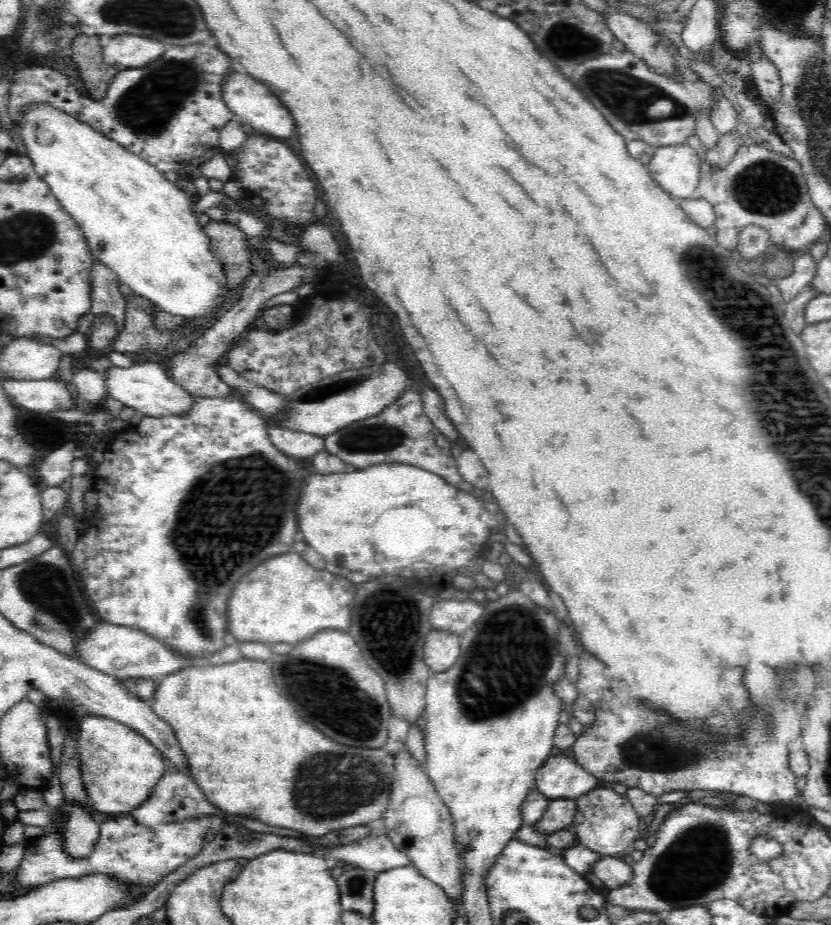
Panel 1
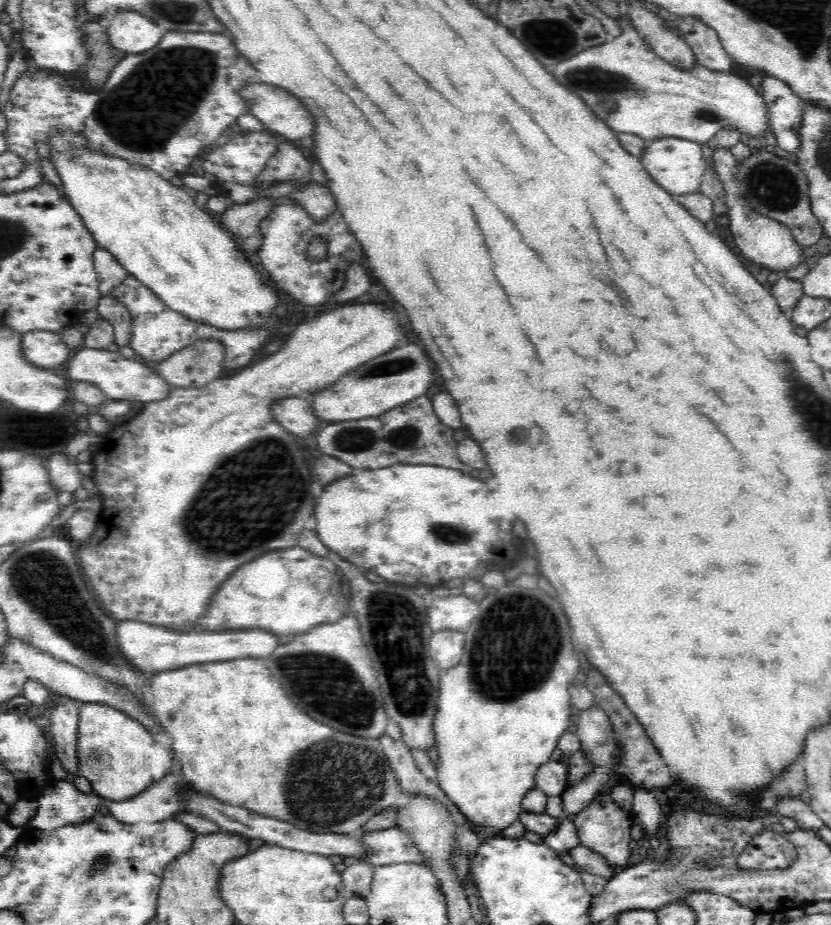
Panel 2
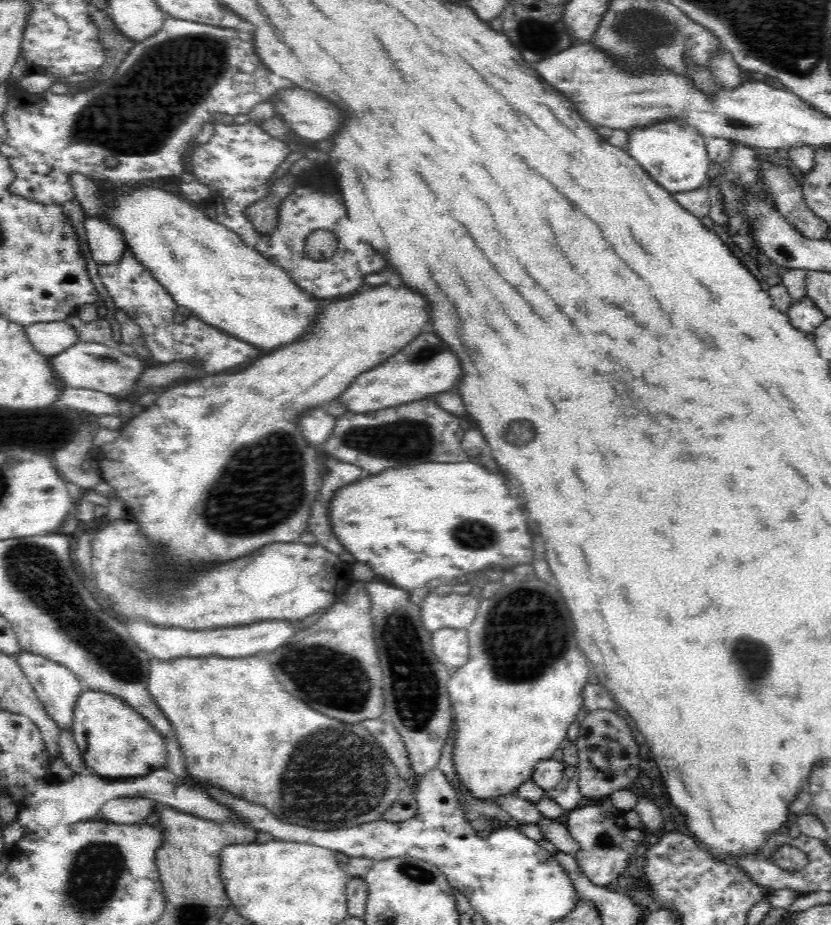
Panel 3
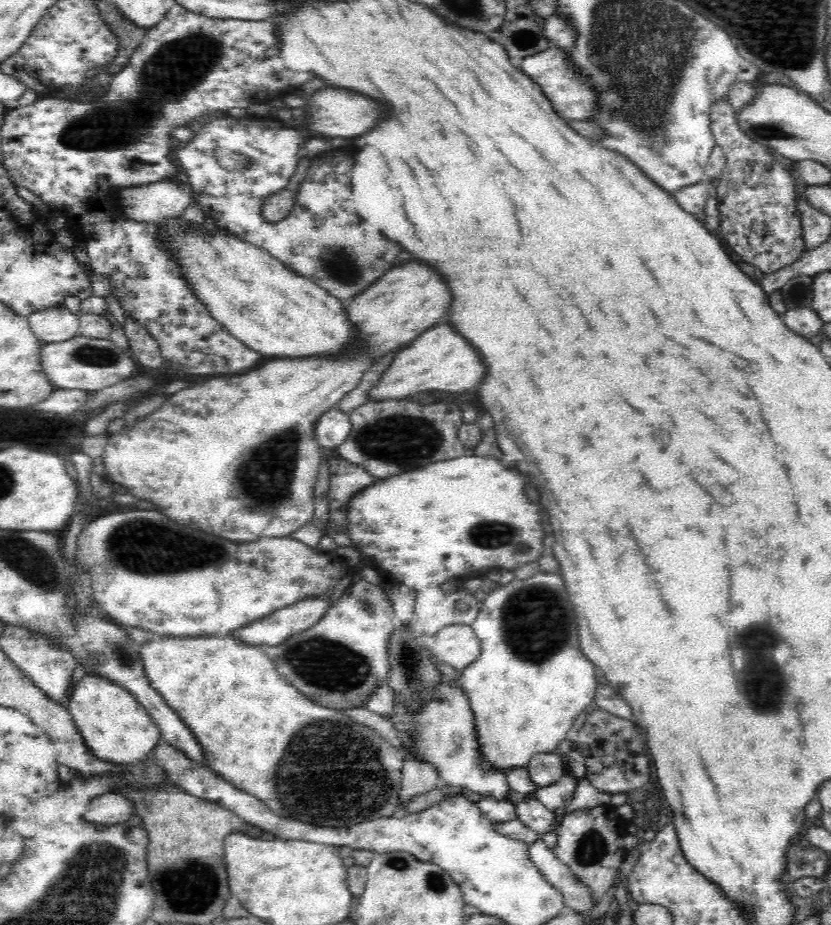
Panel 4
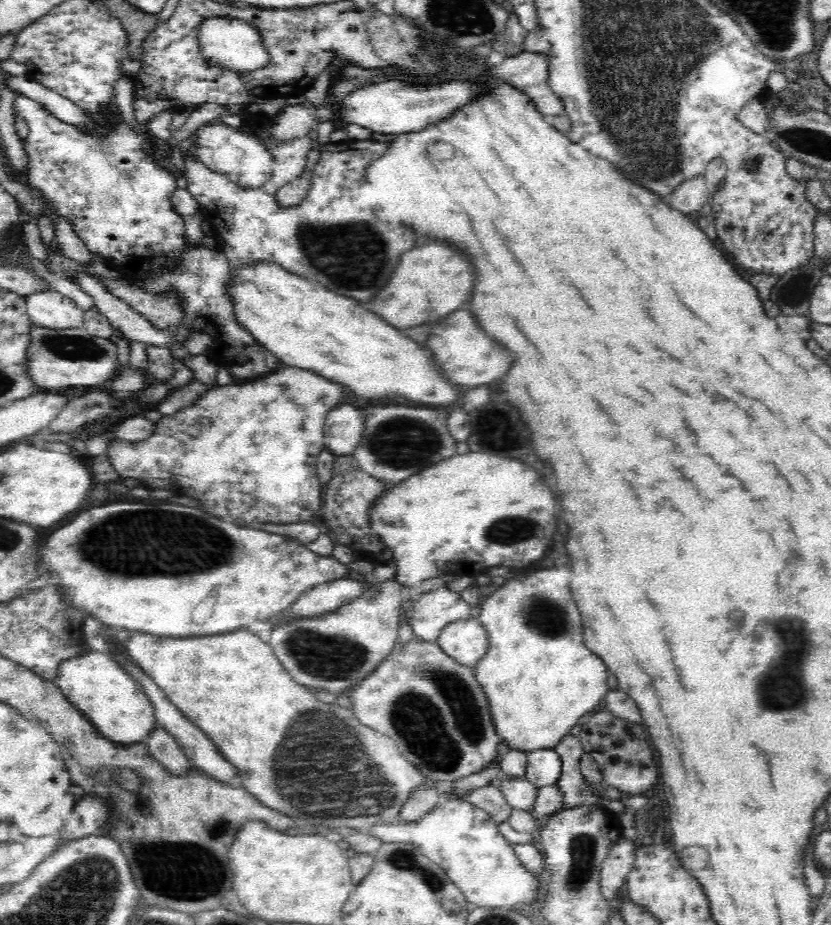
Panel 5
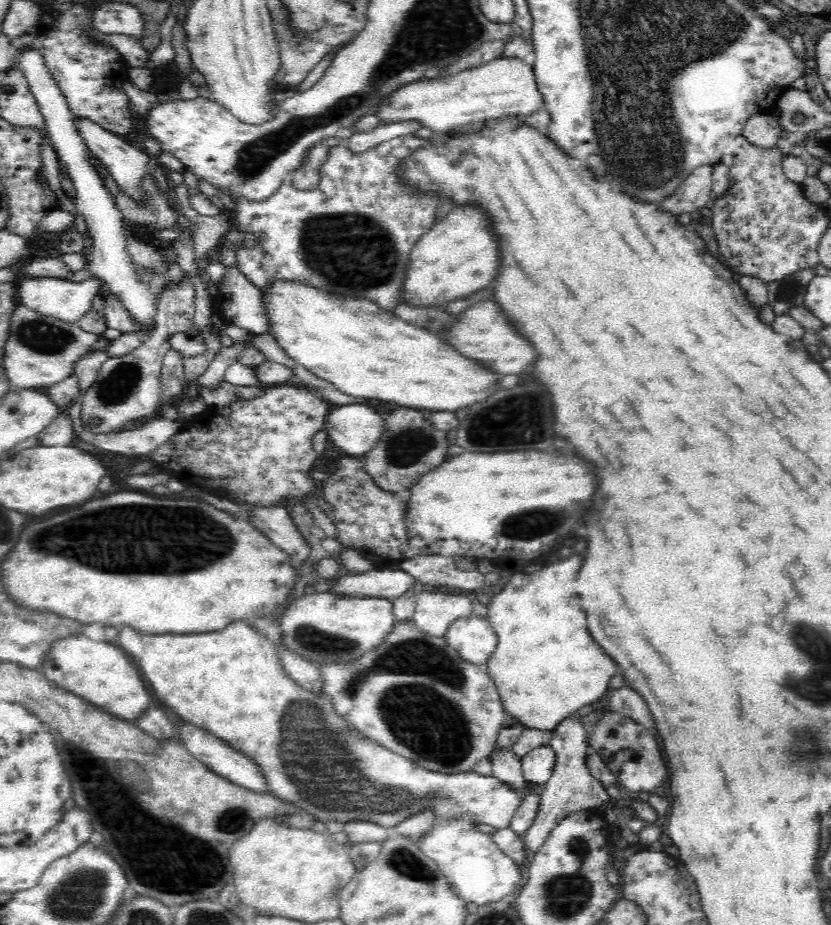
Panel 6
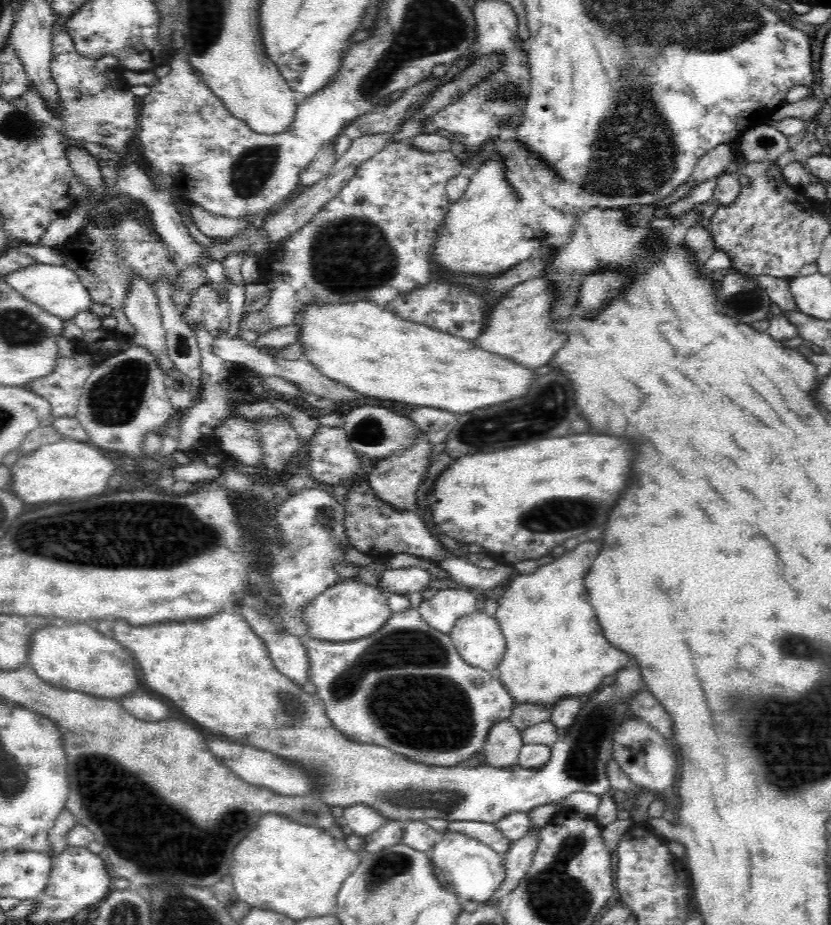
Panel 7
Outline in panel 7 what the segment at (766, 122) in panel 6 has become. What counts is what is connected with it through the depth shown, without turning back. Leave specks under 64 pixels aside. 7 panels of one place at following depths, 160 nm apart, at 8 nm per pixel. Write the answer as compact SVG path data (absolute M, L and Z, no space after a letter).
M758 124L741 138L742 157L750 162L775 162L789 150L788 137L769 124Z

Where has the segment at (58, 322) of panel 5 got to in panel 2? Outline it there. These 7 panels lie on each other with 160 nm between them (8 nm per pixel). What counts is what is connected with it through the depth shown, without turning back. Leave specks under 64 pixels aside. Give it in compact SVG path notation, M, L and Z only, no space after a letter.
M35 330L23 334L22 355L38 367L50 370L54 370L56 366L63 367L73 353L60 333Z

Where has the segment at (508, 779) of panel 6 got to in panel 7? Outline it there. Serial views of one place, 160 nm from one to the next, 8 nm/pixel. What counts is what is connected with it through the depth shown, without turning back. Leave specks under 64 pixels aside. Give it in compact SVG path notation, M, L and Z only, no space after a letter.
M510 719L496 721L487 734L482 751L487 765L493 768L518 766L522 741L521 730L510 723Z

